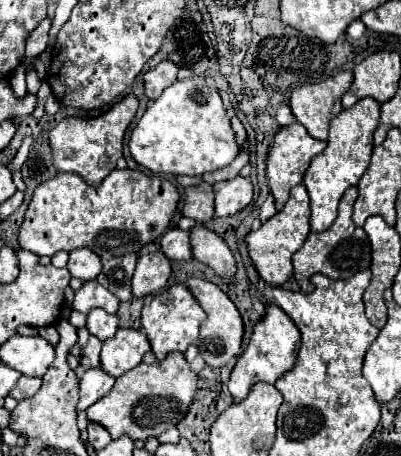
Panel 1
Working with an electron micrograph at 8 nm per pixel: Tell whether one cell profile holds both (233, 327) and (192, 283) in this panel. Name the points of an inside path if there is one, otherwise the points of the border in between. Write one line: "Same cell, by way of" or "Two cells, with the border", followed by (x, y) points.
Same cell, by way of (215, 298)

